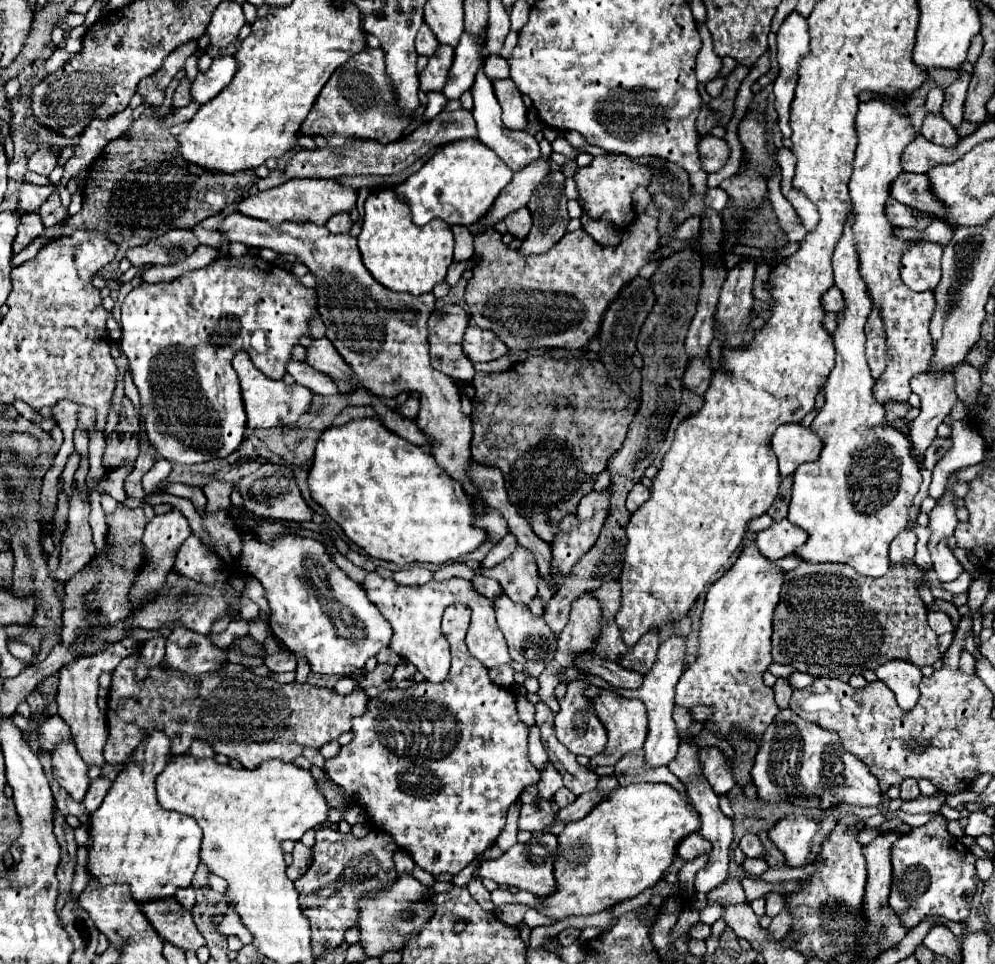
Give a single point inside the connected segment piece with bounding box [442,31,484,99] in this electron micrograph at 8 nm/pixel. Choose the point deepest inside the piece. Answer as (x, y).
(467, 58)

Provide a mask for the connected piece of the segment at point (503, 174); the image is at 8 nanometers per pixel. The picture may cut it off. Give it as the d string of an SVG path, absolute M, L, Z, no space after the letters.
M460 139L444 145L420 171L410 175L402 185L396 185L394 191L410 205L412 219L416 225L426 225L434 217L444 219L448 225L474 225L476 221L484 219L492 209L500 191L512 181L512 169L482 141L478 139Z

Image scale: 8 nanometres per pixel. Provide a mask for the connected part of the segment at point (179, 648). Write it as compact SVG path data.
M182 625L174 627L168 635L164 667L178 669L186 675L202 675L220 671L228 663L226 649L216 647L208 635L192 633Z

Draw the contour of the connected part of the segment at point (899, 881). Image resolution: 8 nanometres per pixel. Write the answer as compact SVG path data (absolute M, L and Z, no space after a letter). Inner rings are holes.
M938 817L922 827L914 827L910 833L904 833L904 837L900 837L892 847L894 879L888 899L890 907L906 927L918 925L928 915L940 915L950 921L964 921L978 887L974 861L976 857L972 851L962 845L960 839L948 833L944 817Z

